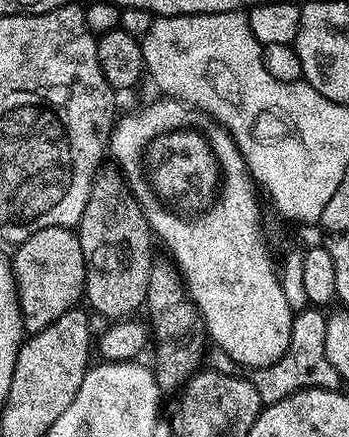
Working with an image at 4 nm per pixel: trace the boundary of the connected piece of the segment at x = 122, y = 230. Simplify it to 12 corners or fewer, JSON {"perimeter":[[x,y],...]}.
{"perimeter":[[120,171],[98,175],[75,226],[88,307],[129,318],[155,237]]}

